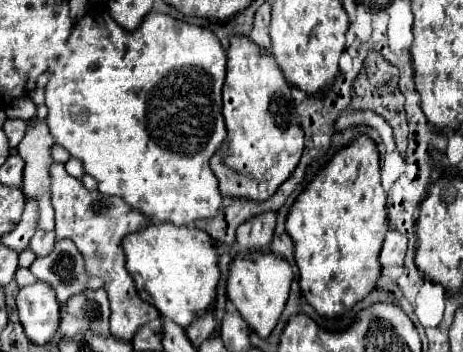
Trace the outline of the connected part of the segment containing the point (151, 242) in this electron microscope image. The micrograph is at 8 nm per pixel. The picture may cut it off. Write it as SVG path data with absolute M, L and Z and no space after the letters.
M169 221L149 223L141 231L125 237L123 249L125 267L135 281L137 293L157 307L163 317L187 327L193 315L213 307L215 287L219 283L219 251L205 231L187 225L177 227Z

